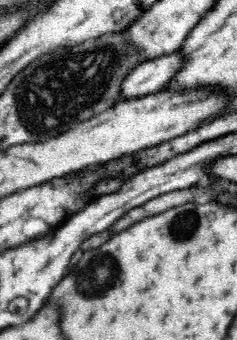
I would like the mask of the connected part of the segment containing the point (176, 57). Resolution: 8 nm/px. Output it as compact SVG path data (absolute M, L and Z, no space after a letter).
M180 49L157 59L142 61L124 77L118 101L129 101L159 91L178 73L183 62Z

